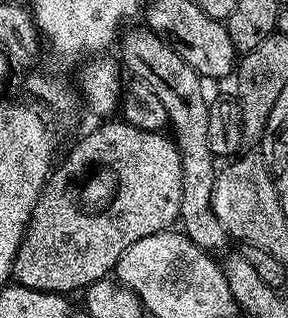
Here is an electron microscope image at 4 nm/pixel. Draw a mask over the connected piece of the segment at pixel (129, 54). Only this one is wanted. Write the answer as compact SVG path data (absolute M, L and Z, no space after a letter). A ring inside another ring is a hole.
M139 26L128 37L123 37L122 43L119 45L120 56L119 59L124 59L123 67L133 73L131 74L135 79L140 80L150 90L154 90L154 94L158 94L158 102L162 102L162 106L166 106L166 114L168 115L168 123L171 131L174 133L174 139L180 157L182 158L182 206L180 207L179 223L182 225L184 235L188 236L195 245L209 254L216 253L216 250L222 250L229 243L229 236L225 229L218 222L217 216L212 210L212 194L213 186L216 181L217 167L215 157L209 148L207 141L207 123L209 121L209 101L204 100L202 94L203 79L187 64L179 54L174 51L168 43L162 38L158 38L146 26Z

